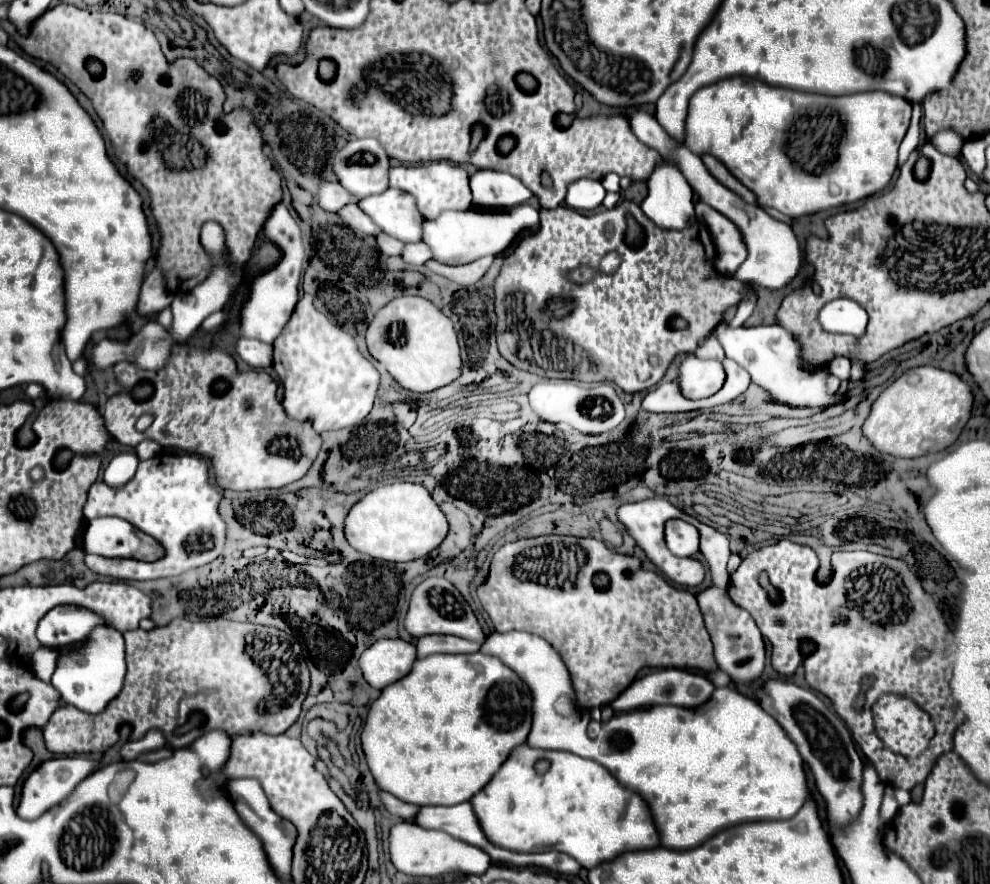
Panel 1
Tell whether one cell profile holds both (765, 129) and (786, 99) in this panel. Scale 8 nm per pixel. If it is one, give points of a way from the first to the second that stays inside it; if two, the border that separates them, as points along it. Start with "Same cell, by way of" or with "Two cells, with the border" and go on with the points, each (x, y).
Same cell, by way of (773, 113)

